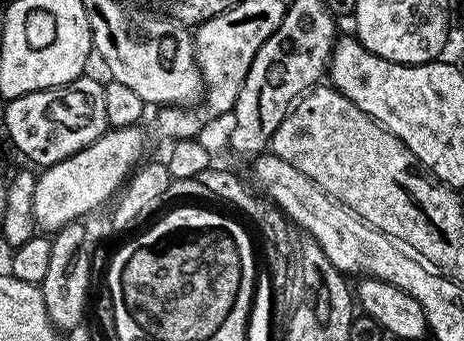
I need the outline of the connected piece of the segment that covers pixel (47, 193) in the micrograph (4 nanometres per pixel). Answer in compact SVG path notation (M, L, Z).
M135 125L109 129L86 149L66 157L66 161L58 161L53 167L43 168L34 189L37 228L44 230L45 227L45 232L55 233L67 223L83 220L83 215L98 210L108 198L111 200L125 186L133 170L132 165L144 147L142 128L143 126Z

